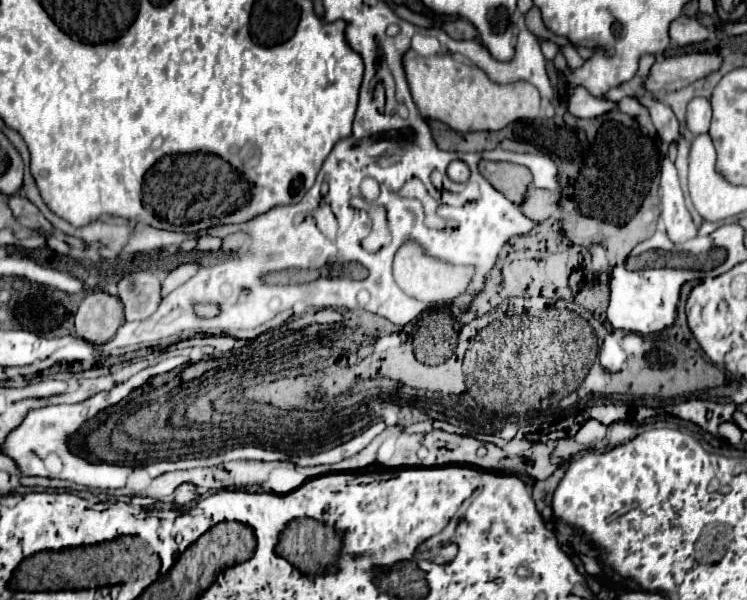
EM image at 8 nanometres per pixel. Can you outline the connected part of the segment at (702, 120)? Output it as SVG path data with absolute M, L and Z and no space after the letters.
M694 97L688 107L686 107L686 127L694 133L706 133L710 127L710 117L712 117L712 107L710 101L704 97Z

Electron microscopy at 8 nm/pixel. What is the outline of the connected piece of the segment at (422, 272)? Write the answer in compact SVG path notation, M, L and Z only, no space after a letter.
M406 243L398 249L394 257L394 279L400 285L400 289L424 303L450 303L454 297L464 293L464 287L472 279L470 267L454 267L444 265L432 257L428 257L416 243Z

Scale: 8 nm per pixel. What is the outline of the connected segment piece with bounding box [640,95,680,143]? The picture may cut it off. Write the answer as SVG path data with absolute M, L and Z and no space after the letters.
M648 95L640 97L640 103L648 109L650 119L652 119L652 123L658 131L658 137L662 141L672 143L680 137L680 123L678 123L678 119L674 117L674 113L668 105L664 105L662 101L658 101L654 97L648 97Z

